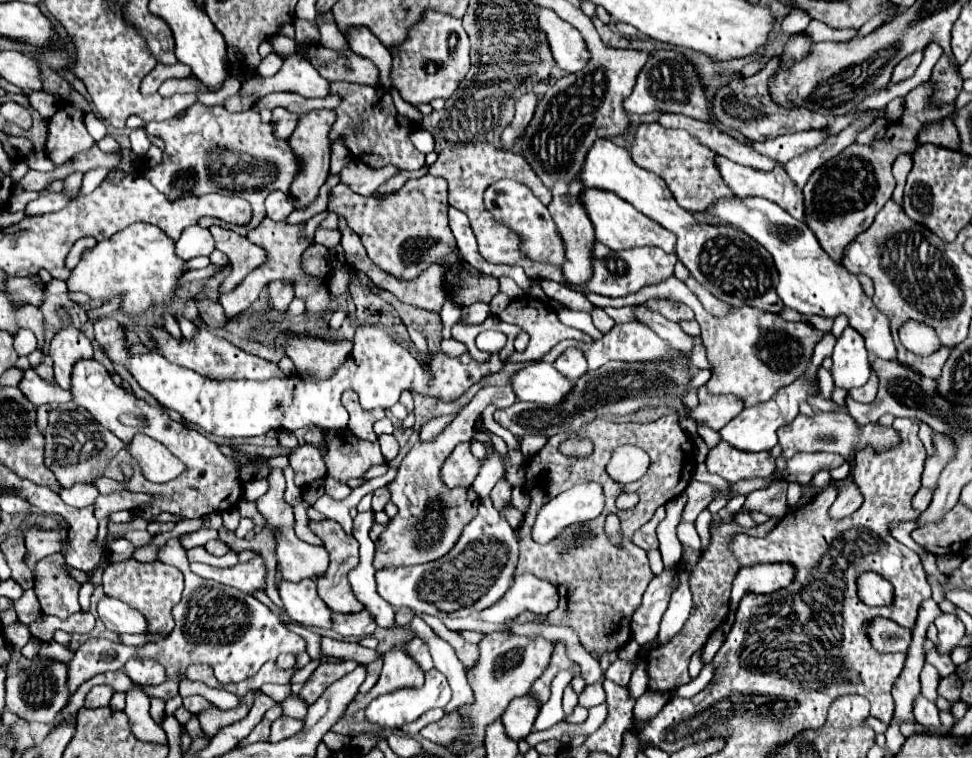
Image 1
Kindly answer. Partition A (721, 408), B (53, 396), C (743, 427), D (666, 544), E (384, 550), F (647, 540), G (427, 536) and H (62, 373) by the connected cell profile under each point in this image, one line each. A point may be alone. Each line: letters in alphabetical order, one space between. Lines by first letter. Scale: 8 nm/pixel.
A
B
C
D
E G
F
H

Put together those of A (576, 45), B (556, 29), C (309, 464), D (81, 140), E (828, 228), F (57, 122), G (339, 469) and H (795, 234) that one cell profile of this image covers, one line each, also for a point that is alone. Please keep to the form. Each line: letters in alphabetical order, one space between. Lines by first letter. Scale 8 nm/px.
A B
C
D F
E
G
H

